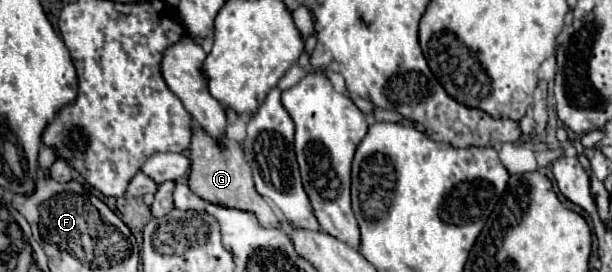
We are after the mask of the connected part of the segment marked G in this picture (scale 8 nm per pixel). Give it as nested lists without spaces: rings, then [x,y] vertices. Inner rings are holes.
[[[193,129],[193,139],[191,139],[191,173],[189,173],[189,179],[187,179],[189,189],[195,195],[199,195],[203,201],[207,201],[207,203],[253,213],[257,217],[259,225],[265,227],[265,229],[271,229],[271,227],[281,229],[281,217],[253,189],[253,175],[251,175],[251,169],[249,169],[247,161],[245,161],[243,149],[237,143],[229,141],[229,139],[225,139],[223,143],[225,143],[225,149],[221,149],[205,131]]]

